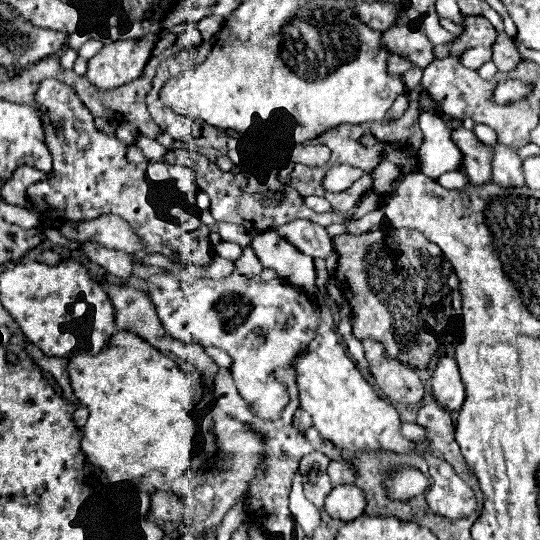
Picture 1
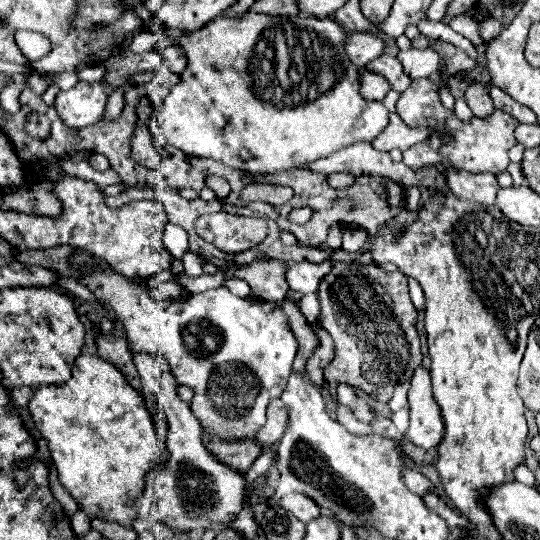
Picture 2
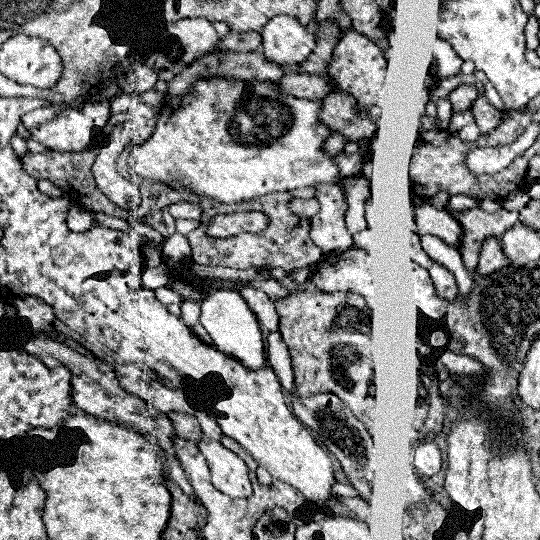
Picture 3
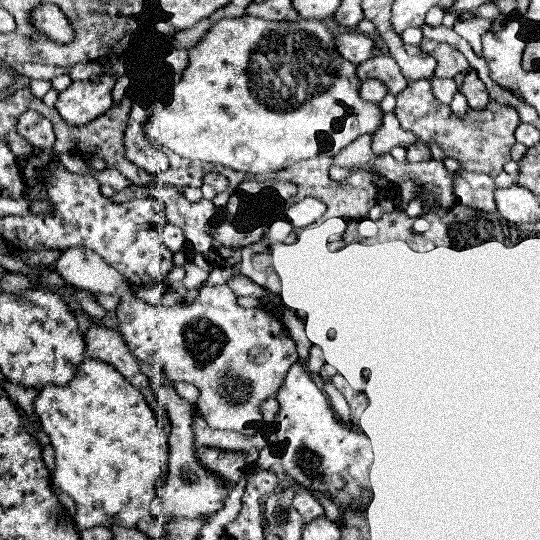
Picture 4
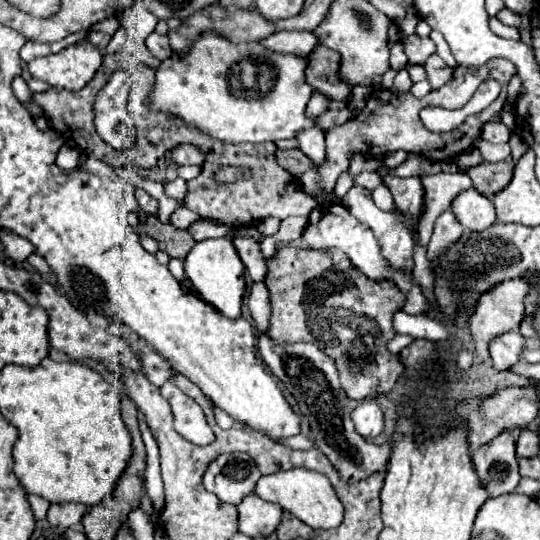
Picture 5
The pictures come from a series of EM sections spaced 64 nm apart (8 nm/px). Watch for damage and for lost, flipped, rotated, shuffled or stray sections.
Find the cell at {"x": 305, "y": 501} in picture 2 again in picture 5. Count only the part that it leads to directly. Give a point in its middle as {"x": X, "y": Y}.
{"x": 307, "y": 493}

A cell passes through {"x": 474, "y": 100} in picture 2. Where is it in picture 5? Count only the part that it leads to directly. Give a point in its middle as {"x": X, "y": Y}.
{"x": 438, "y": 73}

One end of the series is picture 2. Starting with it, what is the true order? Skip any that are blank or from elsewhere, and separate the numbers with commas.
2, 4, 1, 3, 5

